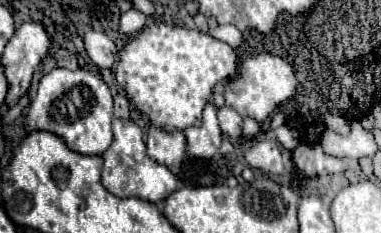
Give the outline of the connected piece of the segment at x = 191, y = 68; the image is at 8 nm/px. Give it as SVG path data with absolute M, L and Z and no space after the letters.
M153 23L127 41L119 53L115 79L135 107L163 129L187 129L201 123L201 111L215 83L237 71L235 49L227 43L193 29Z

